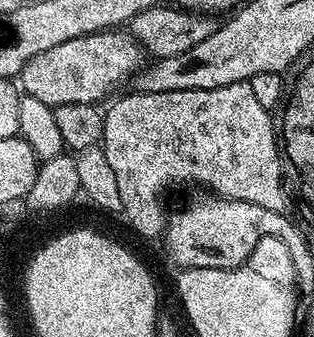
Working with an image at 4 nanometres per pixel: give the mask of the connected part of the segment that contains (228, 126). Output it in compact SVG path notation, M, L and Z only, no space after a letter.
M232 82L232 86L216 86L216 90L168 90L160 94L131 91L129 95L105 109L100 147L108 158L108 166L116 173L121 215L126 216L136 235L161 237L168 219L168 208L162 205L166 191L173 184L190 184L193 180L216 196L252 202L264 206L264 210L287 211L288 188L285 183L282 185L284 157L276 135L276 120L256 102L249 82Z

